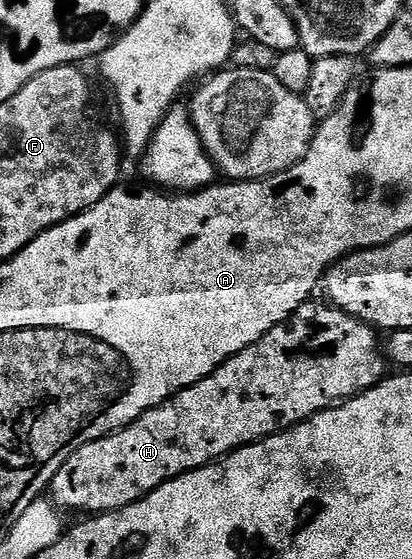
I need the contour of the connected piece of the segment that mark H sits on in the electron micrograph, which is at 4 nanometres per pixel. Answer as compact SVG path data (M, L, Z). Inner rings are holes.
M317 301L305 302L303 306L296 308L296 312L292 312L292 316L288 316L288 320L276 324L276 328L272 328L267 334L260 336L260 340L256 340L256 344L244 348L239 354L217 366L204 380L178 391L164 404L146 410L137 420L132 424L128 424L124 429L116 430L113 434L105 434L102 438L97 438L80 448L76 448L76 452L72 452L72 456L68 456L68 460L58 469L56 476L50 481L48 487L49 501L53 502L59 511L83 510L83 515L86 516L97 516L112 510L119 510L136 500L140 500L144 495L151 494L153 490L160 488L160 484L164 484L176 476L192 472L196 468L206 466L209 462L219 461L233 450L239 450L241 446L250 446L254 442L259 442L262 438L270 438L273 434L283 434L284 431L291 430L293 426L299 426L301 422L306 421L313 414L318 414L321 410L328 410L331 406L341 404L348 398L356 398L366 390L371 390L372 387L377 386L383 378L387 377L388 363L380 349L380 338L377 338L379 335L376 333L375 327L369 326L368 323L362 322L358 318L353 318L350 314L345 314L343 310L336 310L329 304L323 304L321 301L318 301L318 303Z

